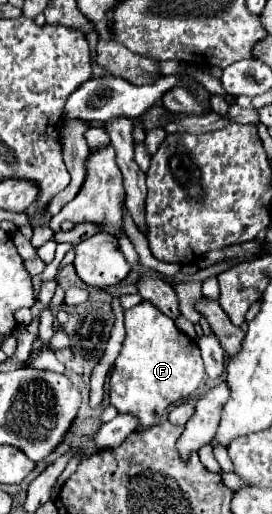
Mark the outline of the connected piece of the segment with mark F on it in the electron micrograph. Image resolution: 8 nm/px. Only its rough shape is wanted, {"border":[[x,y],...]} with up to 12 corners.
{"border":[[152,303],[126,309],[110,403],[142,427],[204,379],[198,345]]}

